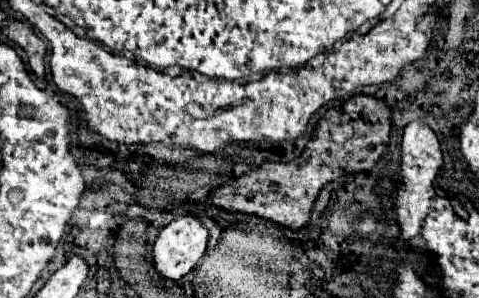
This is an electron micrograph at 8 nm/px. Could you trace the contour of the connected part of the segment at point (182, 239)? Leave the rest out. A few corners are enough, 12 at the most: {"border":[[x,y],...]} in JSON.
{"border":[[193,216],[165,226],[153,266],[183,278],[207,248],[209,232]]}

